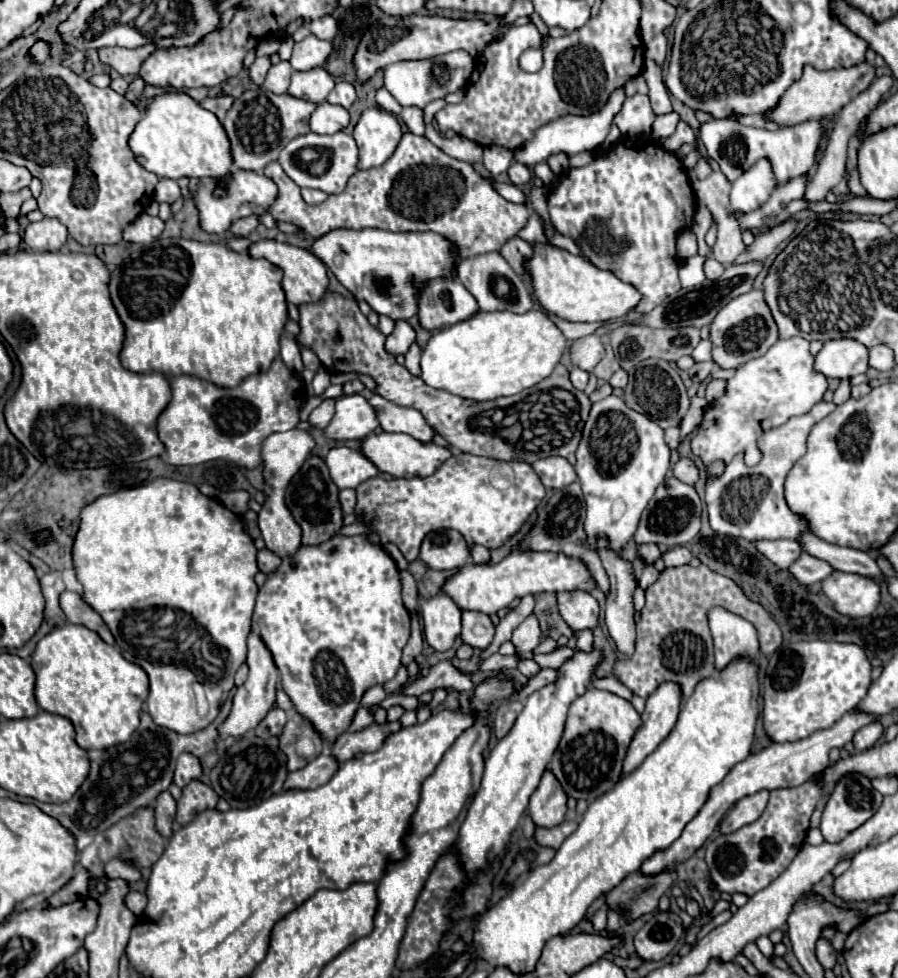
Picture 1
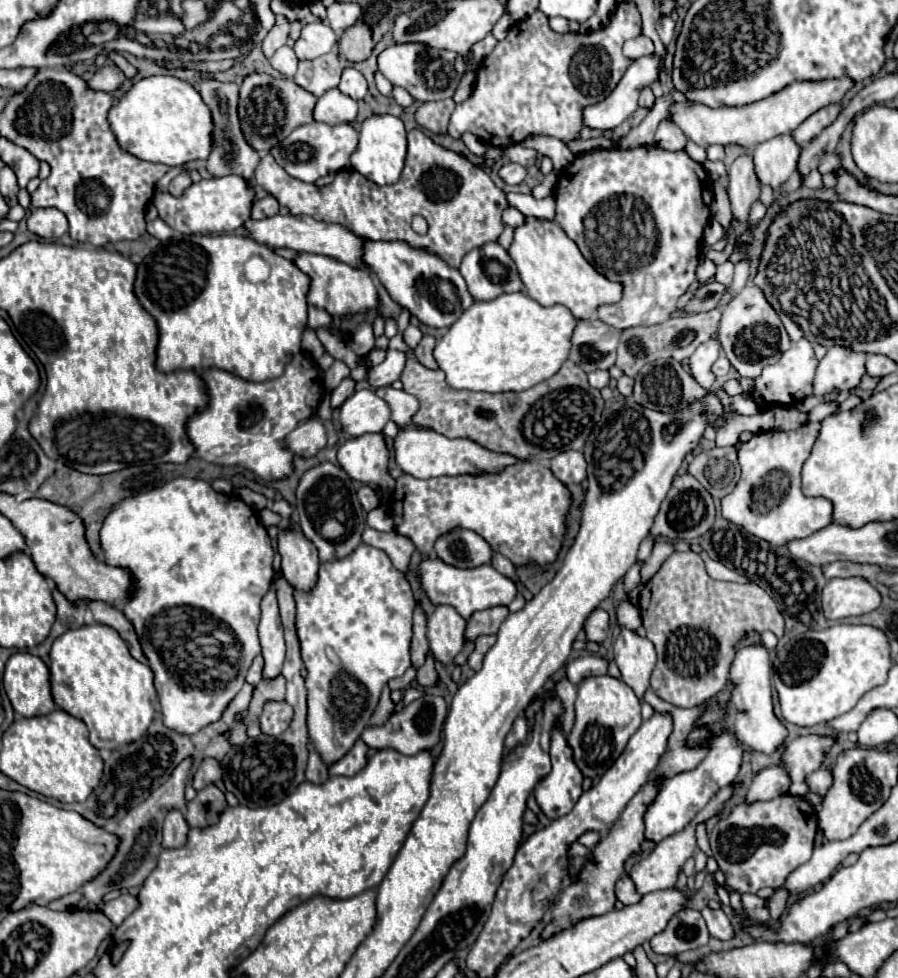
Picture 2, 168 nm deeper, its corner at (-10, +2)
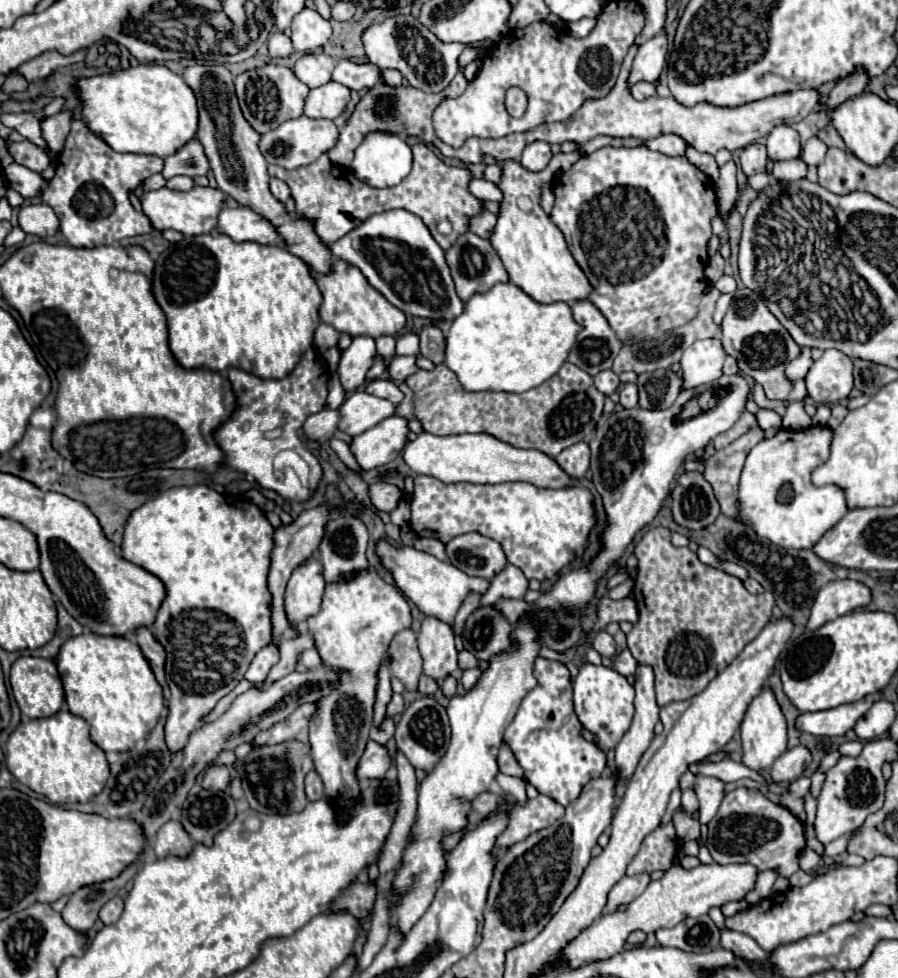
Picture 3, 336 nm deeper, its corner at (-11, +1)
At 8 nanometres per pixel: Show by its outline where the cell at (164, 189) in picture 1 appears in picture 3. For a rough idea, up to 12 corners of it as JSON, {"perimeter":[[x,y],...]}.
{"perimeter":[[177,176],[167,180],[171,190],[191,190],[193,178]]}

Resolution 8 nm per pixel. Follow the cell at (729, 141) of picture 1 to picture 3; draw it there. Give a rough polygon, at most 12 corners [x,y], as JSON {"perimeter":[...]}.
{"perimeter":[[865,70],[837,80],[827,108],[863,94],[869,84]]}

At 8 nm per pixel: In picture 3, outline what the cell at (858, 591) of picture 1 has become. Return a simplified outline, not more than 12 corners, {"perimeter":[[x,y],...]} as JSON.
{"perimeter":[[831,580],[815,598],[807,630],[863,608],[871,592],[857,580]]}

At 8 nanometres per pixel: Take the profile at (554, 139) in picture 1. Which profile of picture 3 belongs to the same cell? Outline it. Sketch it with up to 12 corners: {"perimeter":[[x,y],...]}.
{"perimeter":[[666,30],[639,46],[629,86],[657,82],[667,64]]}

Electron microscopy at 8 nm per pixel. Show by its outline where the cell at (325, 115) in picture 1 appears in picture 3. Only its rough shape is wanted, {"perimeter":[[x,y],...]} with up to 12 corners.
{"perimeter":[[327,82],[309,90],[303,114],[337,118],[349,88]]}

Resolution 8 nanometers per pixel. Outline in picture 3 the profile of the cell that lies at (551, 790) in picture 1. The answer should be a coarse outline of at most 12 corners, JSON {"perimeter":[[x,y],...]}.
{"perimeter":[[559,660],[537,686],[503,742],[541,794],[567,806],[607,754],[581,736]]}

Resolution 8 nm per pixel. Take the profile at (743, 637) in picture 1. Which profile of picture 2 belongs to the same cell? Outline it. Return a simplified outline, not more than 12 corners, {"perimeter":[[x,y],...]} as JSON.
{"perimeter":[[756,631],[734,645],[730,703],[740,743],[774,753],[770,661]]}

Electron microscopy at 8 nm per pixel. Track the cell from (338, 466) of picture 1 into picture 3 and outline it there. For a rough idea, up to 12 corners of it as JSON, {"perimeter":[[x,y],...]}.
{"perimeter":[[389,416],[353,438],[363,470],[391,464],[407,444],[407,420]]}

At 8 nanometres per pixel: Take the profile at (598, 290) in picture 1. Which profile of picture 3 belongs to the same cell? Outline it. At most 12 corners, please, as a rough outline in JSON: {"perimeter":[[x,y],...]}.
{"perimeter":[[559,152],[541,172],[513,158],[489,242],[509,282],[541,304],[593,292],[541,186],[579,160]]}

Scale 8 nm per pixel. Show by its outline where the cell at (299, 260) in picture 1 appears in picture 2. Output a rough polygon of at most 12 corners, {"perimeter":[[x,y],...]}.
{"perimeter":[[298,253],[306,297],[332,317],[378,307],[364,269]]}

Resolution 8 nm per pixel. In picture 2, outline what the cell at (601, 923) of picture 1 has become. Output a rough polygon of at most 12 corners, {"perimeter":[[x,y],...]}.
{"perimeter":[[629,877],[615,885],[617,900],[624,905],[638,903],[642,895]]}

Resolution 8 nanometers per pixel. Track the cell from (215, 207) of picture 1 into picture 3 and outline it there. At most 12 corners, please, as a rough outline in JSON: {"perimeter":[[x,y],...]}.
{"perimeter":[[195,186],[143,192],[143,214],[161,232],[215,230],[225,194]]}

